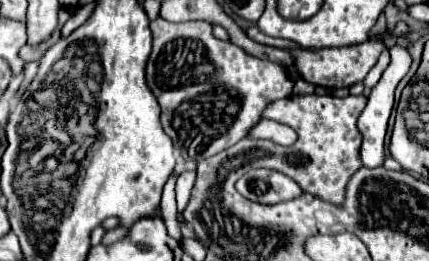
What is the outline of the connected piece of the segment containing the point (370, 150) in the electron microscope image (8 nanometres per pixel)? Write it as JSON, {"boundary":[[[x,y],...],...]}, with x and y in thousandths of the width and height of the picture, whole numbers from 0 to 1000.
{"boundary":[[[914,176],[909,184],[909,207],[914,207],[914,238],[909,253],[895,268],[886,314],[862,345],[858,360],[858,398],[848,414],[848,429],[839,437],[834,452],[834,490],[848,521],[848,544],[844,544],[844,575],[839,575],[839,598],[844,598],[844,621],[853,644],[881,644],[895,628],[900,613],[900,575],[895,575],[895,521],[900,521],[900,498],[904,498],[904,460],[909,460],[909,437],[914,437],[914,406],[918,406],[918,345],[928,330],[928,314],[946,291],[951,261],[956,261],[956,207],[946,184],[932,184],[932,176]]]}

